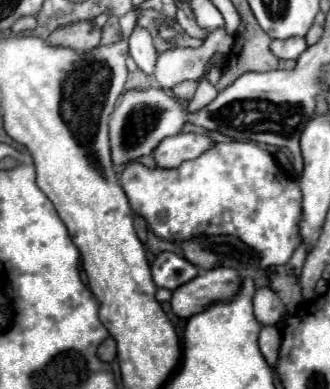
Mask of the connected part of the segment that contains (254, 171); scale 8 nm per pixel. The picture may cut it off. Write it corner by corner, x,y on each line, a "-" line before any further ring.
250,141
216,143
198,159
184,161
176,169
146,169
132,163
120,175
124,193
134,209
148,221
148,227
162,239
184,241
194,235
234,235
248,247
260,253
260,267
282,267
290,261
296,247
302,245
300,237
300,201
302,193
296,179
290,179
274,161
274,157

